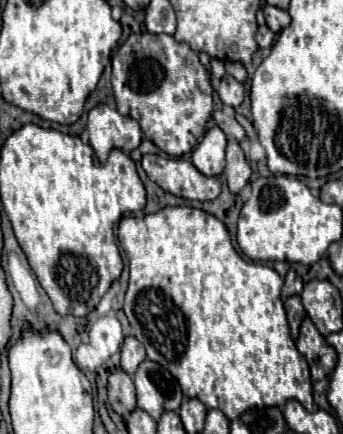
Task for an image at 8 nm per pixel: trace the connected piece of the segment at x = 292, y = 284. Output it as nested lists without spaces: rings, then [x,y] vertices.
[[[289,270],[289,272],[287,272],[287,276],[285,276],[283,296],[287,298],[287,296],[293,296],[293,294],[301,294],[301,288],[303,288],[301,278],[299,278],[299,276],[297,276],[293,270]]]

